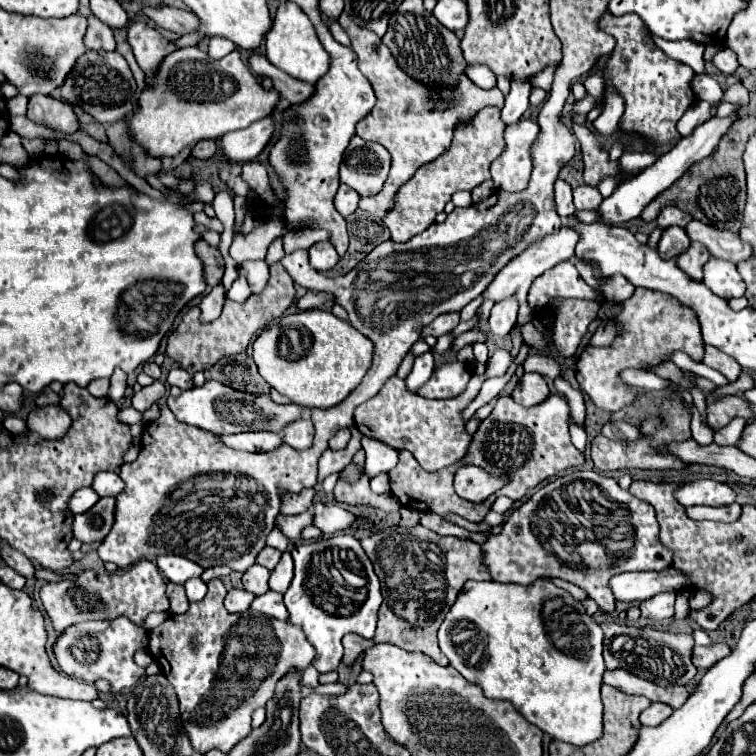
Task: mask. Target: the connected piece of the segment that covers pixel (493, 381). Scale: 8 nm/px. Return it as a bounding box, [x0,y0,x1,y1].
[463,364,517,420]

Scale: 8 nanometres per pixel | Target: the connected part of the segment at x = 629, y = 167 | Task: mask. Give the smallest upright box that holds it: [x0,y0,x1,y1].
[621,152,657,172]

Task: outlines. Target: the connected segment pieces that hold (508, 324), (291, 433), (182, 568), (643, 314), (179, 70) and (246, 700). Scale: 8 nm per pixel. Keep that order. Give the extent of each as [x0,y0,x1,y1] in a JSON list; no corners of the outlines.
[[489,300,517,336],[283,418,313,450],[157,554,203,584],[579,288,703,412],[129,46,279,156],[147,578,315,754]]

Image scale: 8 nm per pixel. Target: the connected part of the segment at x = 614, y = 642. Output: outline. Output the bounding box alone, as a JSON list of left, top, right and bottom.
[603,622,695,686]

